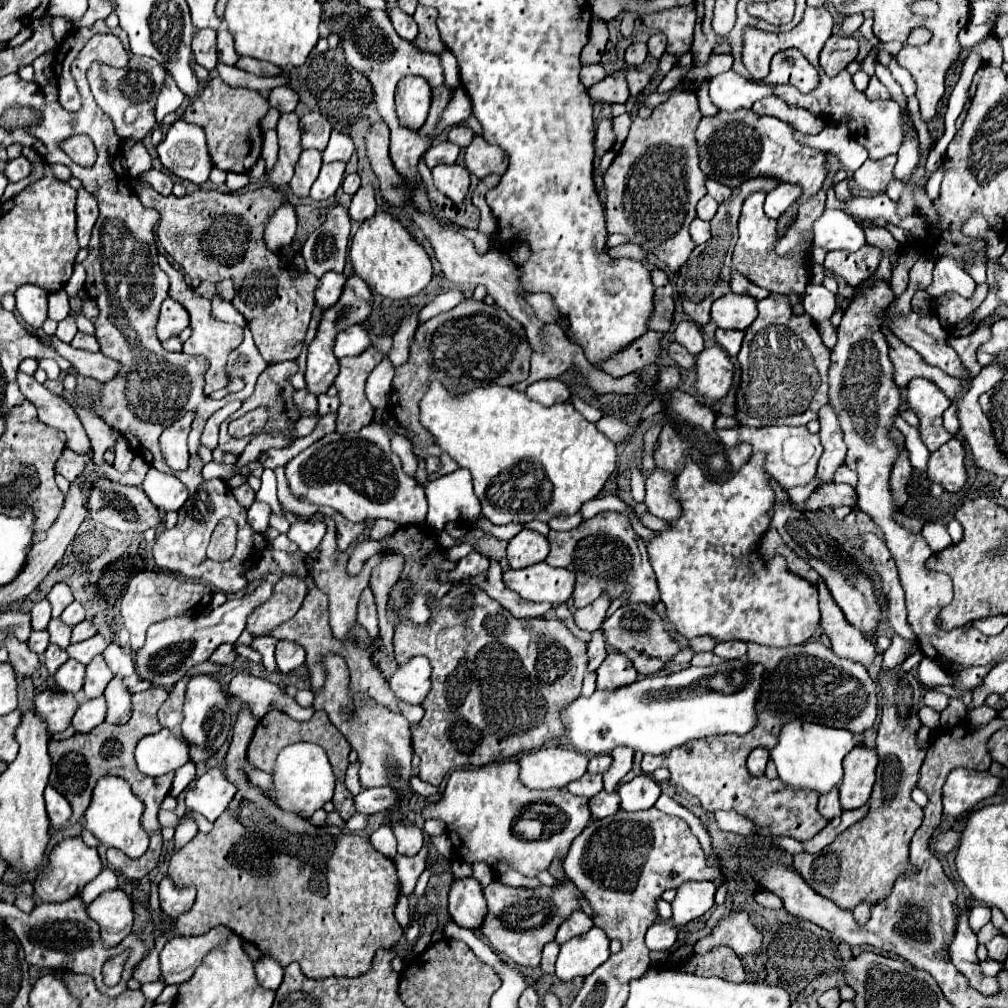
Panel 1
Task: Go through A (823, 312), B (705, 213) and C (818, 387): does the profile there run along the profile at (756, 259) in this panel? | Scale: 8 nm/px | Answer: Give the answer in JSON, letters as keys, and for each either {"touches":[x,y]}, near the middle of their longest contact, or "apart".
{"A":{"touches":[805,287]},"B":"apart","C":{"touches":[787,292]}}

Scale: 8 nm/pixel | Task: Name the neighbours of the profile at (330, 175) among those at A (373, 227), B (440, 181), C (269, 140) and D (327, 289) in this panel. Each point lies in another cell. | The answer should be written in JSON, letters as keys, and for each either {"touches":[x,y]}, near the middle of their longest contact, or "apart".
{"A":"apart","B":"apart","C":"apart","D":"apart"}

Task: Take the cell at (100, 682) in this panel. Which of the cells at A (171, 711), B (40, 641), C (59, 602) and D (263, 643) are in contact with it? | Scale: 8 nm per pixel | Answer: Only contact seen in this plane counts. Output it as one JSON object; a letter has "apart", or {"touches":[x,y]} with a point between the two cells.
{"A":"apart","B":"apart","C":"apart","D":"apart"}

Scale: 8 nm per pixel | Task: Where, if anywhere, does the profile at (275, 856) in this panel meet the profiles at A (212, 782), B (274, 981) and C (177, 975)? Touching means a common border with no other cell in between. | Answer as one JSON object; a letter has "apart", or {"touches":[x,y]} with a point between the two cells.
{"A":{"touches":[233,795]},"B":{"touches":[275,958]},"C":{"touches":[207,931]}}

